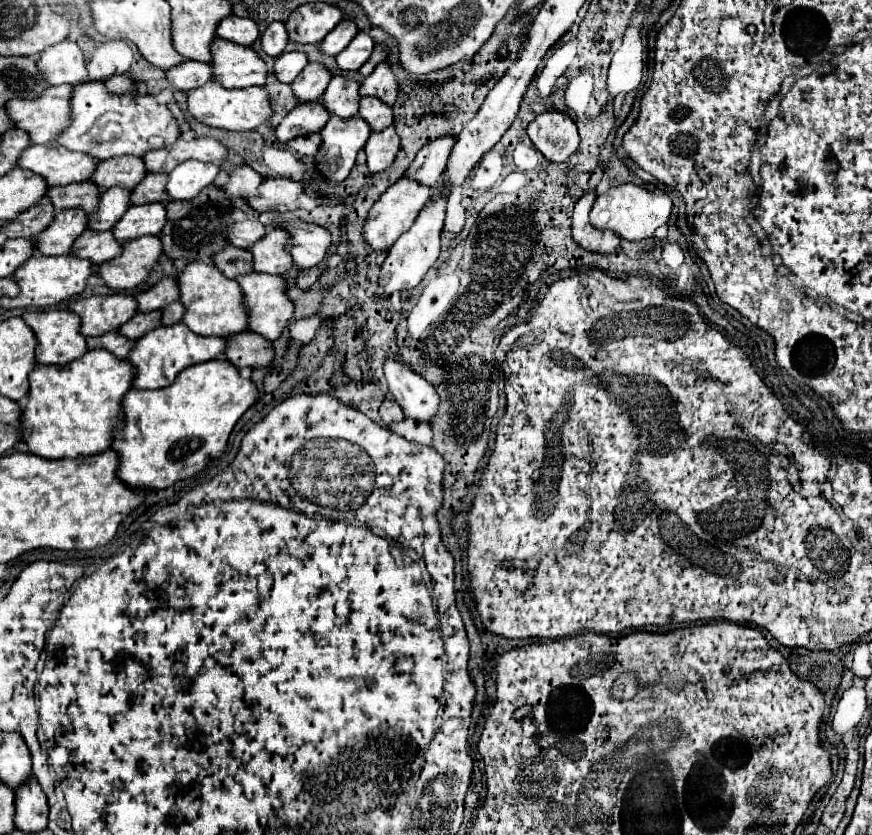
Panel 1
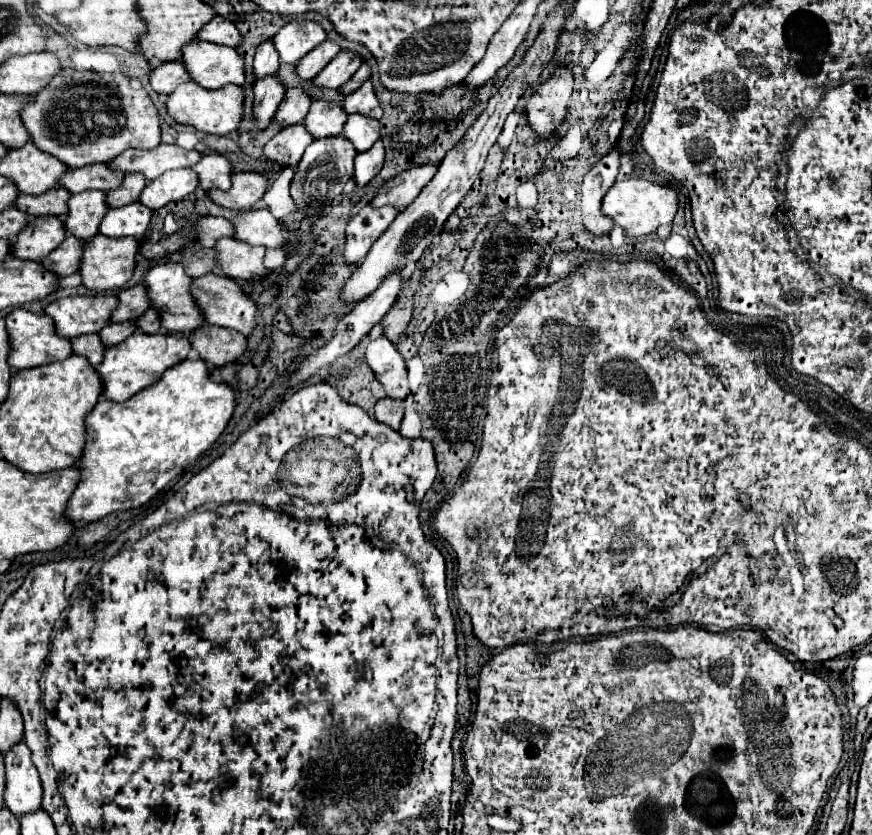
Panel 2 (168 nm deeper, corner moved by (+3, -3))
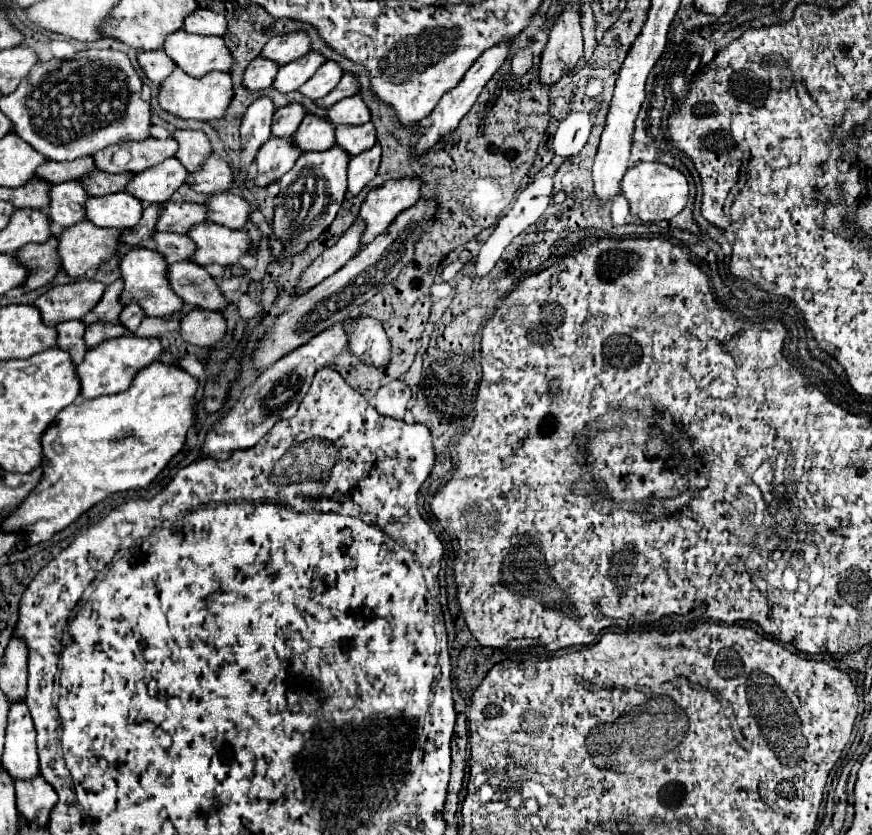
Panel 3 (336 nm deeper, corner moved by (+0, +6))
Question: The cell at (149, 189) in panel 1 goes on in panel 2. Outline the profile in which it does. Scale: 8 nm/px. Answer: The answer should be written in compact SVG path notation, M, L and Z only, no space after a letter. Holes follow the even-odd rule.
M130 173L124 177L122 185L118 189L112 189L106 193L106 201L110 207L124 207L134 201L138 201L138 195L142 193L146 185L146 179L140 177L140 173Z

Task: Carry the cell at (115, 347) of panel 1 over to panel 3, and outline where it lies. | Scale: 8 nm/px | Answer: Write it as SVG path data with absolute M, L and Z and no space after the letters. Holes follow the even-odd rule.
M69 320L67 324L59 324L57 326L57 334L59 334L59 348L71 352L71 360L75 364L81 364L85 354L87 354L87 344L85 344L85 324L81 324L79 320Z

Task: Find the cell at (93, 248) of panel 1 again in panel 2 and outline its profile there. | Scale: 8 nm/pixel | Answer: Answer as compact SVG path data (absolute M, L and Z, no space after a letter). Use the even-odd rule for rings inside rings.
M70 235L64 239L64 243L60 243L60 247L56 247L40 263L46 269L52 269L52 273L60 273L60 277L66 277L66 275L72 275L78 271L82 251L84 251L84 241Z

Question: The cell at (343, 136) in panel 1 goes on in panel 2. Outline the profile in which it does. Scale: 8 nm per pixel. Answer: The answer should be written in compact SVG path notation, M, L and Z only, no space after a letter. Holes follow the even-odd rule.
M344 137L320 139L306 147L298 163L298 171L294 173L294 179L290 183L290 195L302 217L318 217L326 205L332 205L332 201L342 193L346 181L354 173L354 157L356 151Z

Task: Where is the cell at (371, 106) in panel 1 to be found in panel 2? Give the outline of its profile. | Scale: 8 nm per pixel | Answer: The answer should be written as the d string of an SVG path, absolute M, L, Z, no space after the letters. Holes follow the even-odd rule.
M350 115L344 125L342 137L354 145L356 153L364 153L380 139L380 125L374 119L362 115Z

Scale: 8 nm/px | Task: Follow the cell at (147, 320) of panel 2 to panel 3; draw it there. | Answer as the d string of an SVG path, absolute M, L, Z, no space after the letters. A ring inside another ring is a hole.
M127 304L119 316L119 322L123 326L127 326L131 332L135 332L143 318L145 318L145 312L143 312L143 308L139 308L139 304Z

